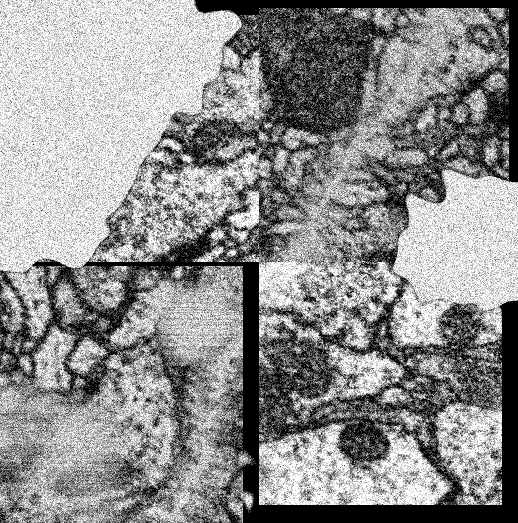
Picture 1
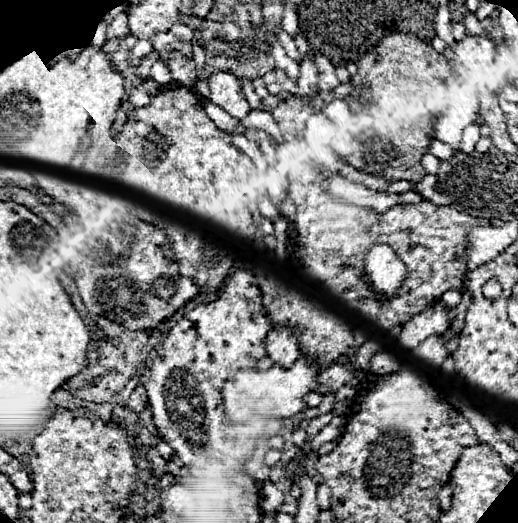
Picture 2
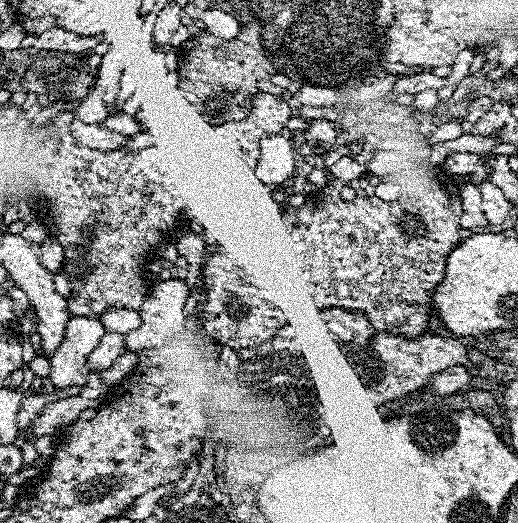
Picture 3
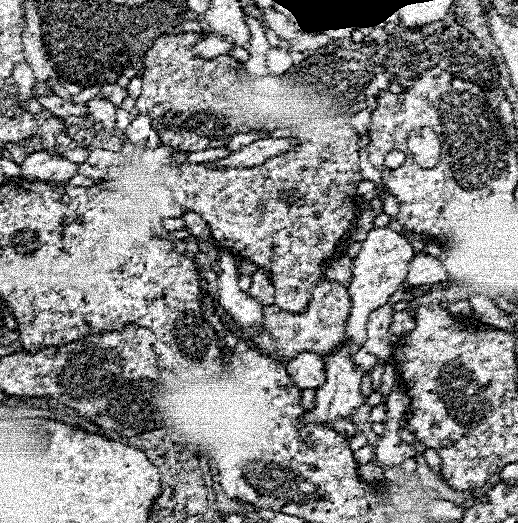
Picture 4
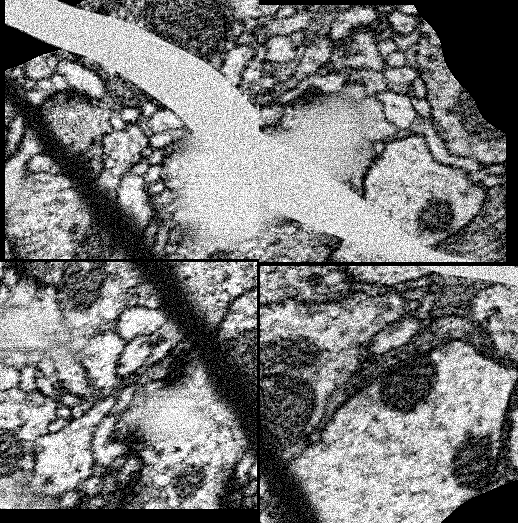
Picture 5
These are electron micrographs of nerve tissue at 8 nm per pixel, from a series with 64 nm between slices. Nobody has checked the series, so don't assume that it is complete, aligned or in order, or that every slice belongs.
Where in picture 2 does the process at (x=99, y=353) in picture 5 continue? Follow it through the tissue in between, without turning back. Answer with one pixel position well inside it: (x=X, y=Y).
(x=272, y=393)

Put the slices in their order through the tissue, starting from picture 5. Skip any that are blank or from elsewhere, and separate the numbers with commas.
5, 3, 1, 4, 2

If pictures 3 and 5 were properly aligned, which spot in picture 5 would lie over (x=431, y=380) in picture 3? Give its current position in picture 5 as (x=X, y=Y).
(x=385, y=334)

